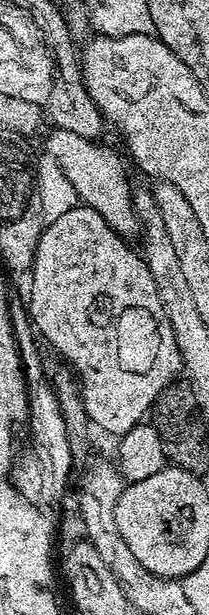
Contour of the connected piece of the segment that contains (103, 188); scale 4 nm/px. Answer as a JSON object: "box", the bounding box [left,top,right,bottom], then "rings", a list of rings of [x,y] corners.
{"box":[45,127,140,238],"rings":[[[59,127],[51,128],[50,138],[46,141],[45,152],[49,156],[56,159],[56,163],[60,163],[60,167],[66,175],[69,182],[76,187],[78,192],[78,200],[81,204],[91,205],[96,211],[100,211],[100,215],[104,215],[104,219],[112,226],[119,235],[124,238],[133,238],[133,233],[140,229],[140,220],[135,212],[134,198],[132,190],[130,191],[130,173],[126,170],[126,161],[114,149],[109,149],[106,145],[98,145],[97,140],[85,137],[84,135],[76,135],[76,131],[66,131]]]}

